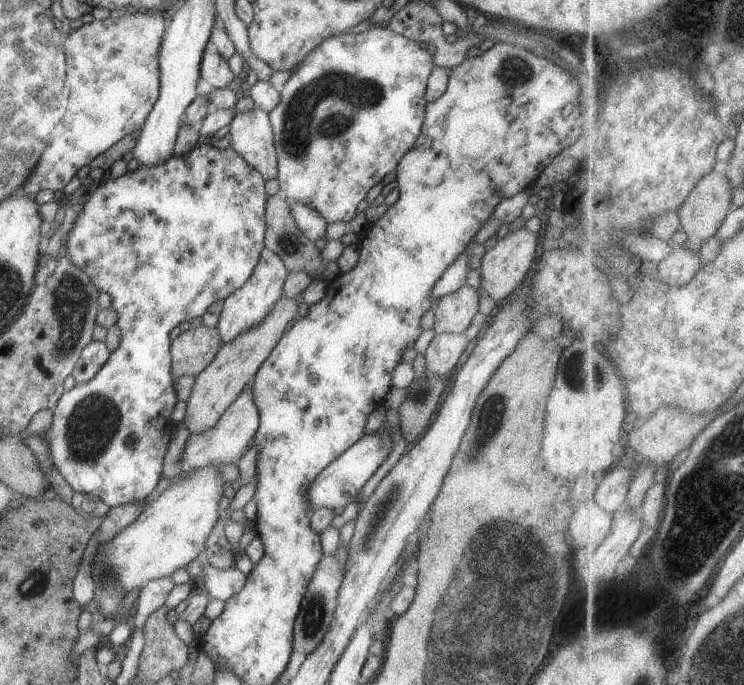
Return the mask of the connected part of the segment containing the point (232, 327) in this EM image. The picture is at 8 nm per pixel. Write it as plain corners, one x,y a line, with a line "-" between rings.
268,247
262,249
258,264
248,282
224,299
224,307
219,314
216,328
224,343
233,341
242,331
261,323
274,303
283,295
283,286
289,270
282,259

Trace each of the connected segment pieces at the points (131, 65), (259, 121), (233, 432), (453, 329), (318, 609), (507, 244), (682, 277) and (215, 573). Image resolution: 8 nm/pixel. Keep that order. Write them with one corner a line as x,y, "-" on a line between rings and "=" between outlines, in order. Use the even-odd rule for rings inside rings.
132,10
118,20
94,19
67,35
64,50
68,110
50,135
42,158
22,183
26,195
34,198
46,188
62,192
82,166
90,164
123,136
140,130
159,95
158,51
165,30
162,13
=
255,107
234,115
230,123
230,148
249,162
265,180
277,178
277,150
269,113
=
248,387
240,396
228,406
220,420
209,429
201,433
190,433
179,466
184,471
191,472
208,465
236,463
251,447
254,435
259,427
260,415
254,399
251,397
251,388
=
464,285
454,294
442,297
432,310
435,316
433,329
438,333
462,334
474,321
478,312
478,291
=
336,554
322,555
313,577
309,580
302,597
300,608
293,628
293,650
308,656
322,642
334,618
339,588
343,579
342,564
=
524,227
521,230
516,230
516,232
509,232
509,235
497,242
492,250
486,251
481,259
479,289
486,296
490,296
496,304
502,302
524,282
524,278
528,276
528,272
534,264
534,258
536,258
538,250
539,242
536,233
527,231
=
675,245
673,255
660,264
662,281
673,287
688,286
702,270
700,253
=
206,564
204,567
204,584
212,598
227,601
240,592
248,577
237,568
230,570
218,570

